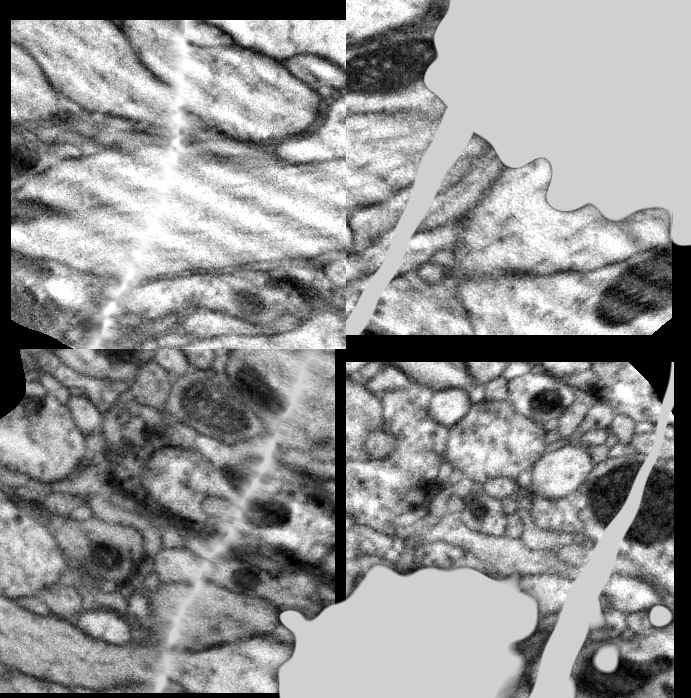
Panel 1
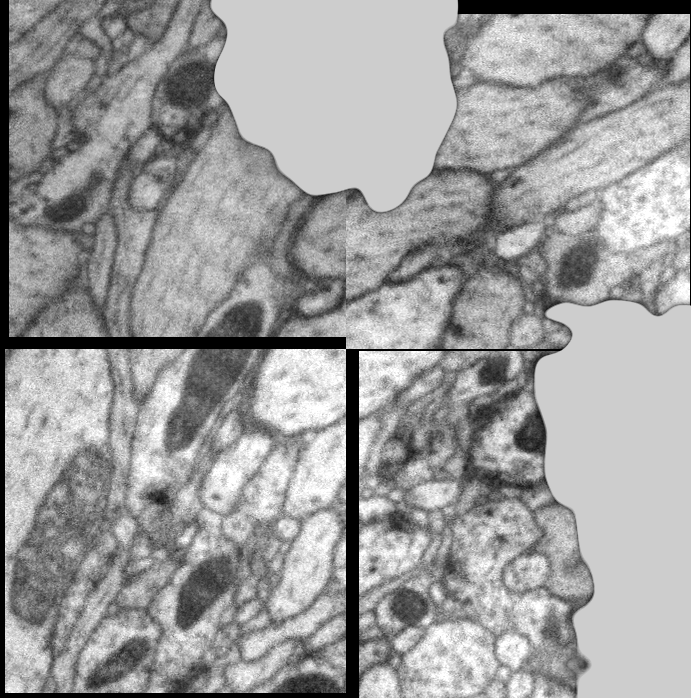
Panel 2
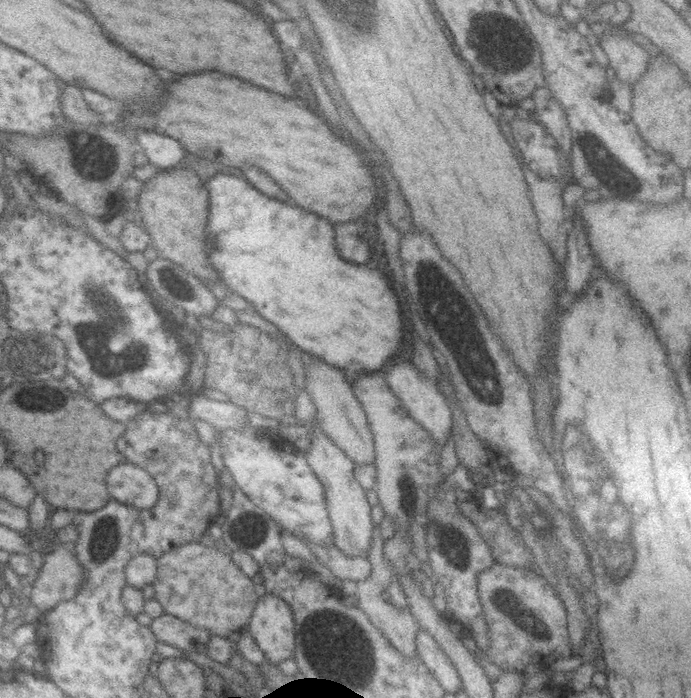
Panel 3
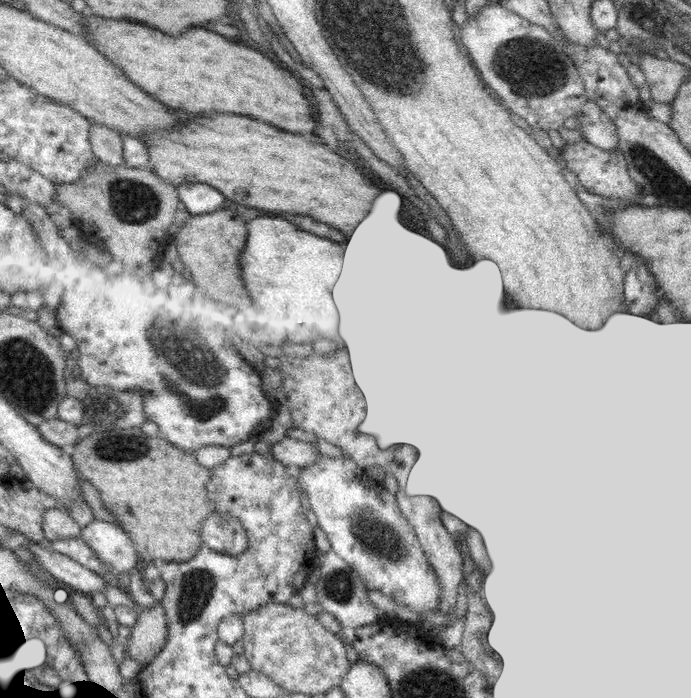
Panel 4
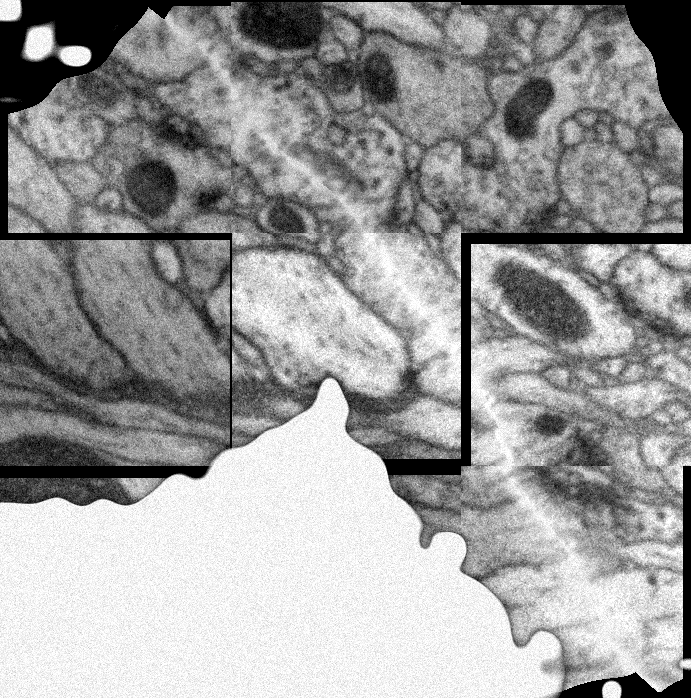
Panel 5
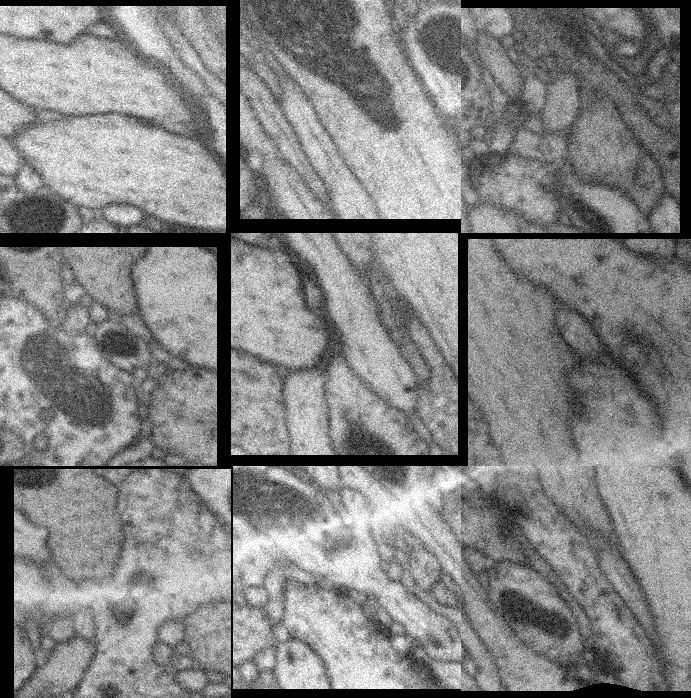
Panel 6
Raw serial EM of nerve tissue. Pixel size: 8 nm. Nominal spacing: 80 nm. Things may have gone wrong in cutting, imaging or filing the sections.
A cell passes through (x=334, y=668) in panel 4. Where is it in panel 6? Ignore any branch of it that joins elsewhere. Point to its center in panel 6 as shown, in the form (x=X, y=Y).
(x=220, y=639)

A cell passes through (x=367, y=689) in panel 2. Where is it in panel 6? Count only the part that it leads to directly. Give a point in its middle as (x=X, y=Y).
(x=299, y=671)

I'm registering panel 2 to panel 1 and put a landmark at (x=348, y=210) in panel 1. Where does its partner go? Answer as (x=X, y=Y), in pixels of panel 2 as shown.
(x=156, y=220)

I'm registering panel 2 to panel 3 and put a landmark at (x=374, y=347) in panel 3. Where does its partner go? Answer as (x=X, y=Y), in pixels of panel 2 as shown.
(x=290, y=406)

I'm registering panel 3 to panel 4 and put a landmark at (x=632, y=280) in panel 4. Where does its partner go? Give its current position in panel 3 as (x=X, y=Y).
(x=571, y=273)

